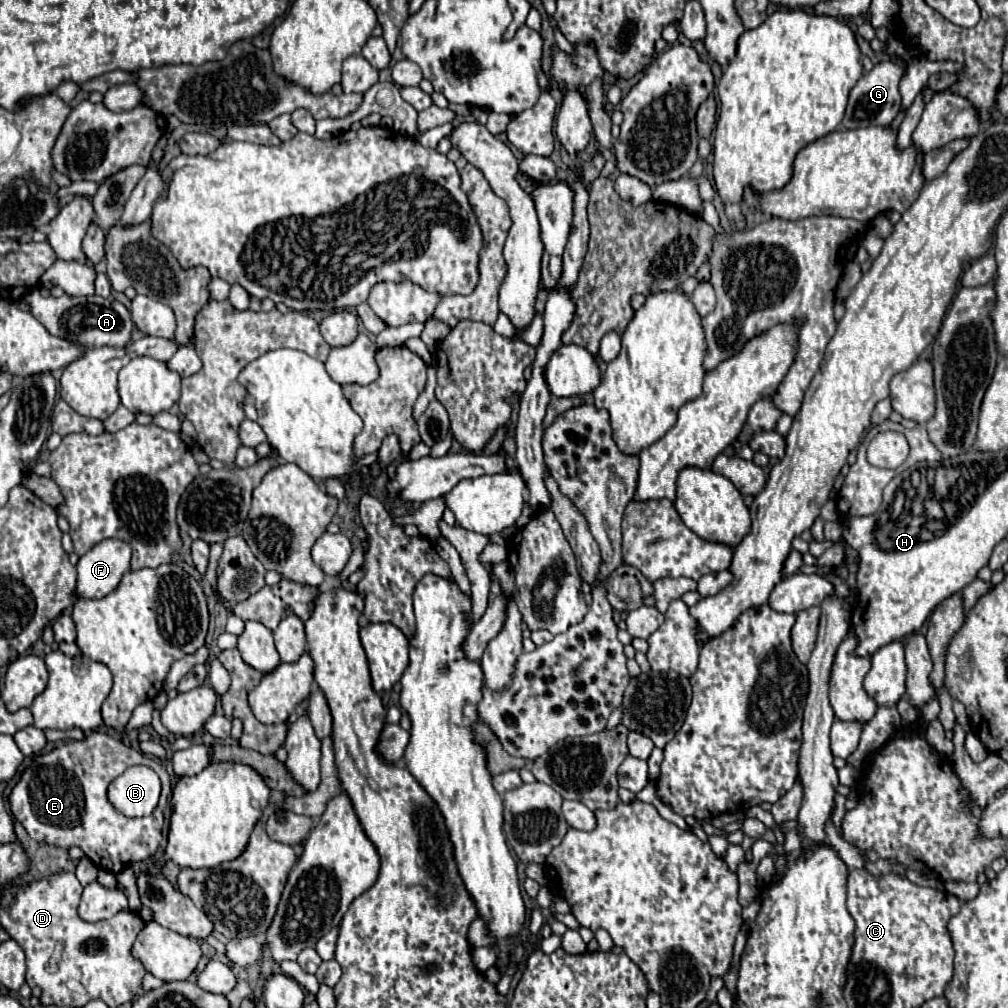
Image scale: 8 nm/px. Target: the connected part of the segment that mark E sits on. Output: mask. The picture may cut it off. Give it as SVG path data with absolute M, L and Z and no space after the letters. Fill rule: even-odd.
M91 732L85 740L71 740L47 754L39 754L21 774L9 796L9 804L13 816L23 824L33 840L61 848L79 846L99 870L119 874L135 862L149 860L157 852L163 838L163 812L169 794L169 774L157 758L145 756L107 734ZM135 764L153 768L163 782L159 806L153 814L143 818L127 818L109 802L107 796L109 784Z

